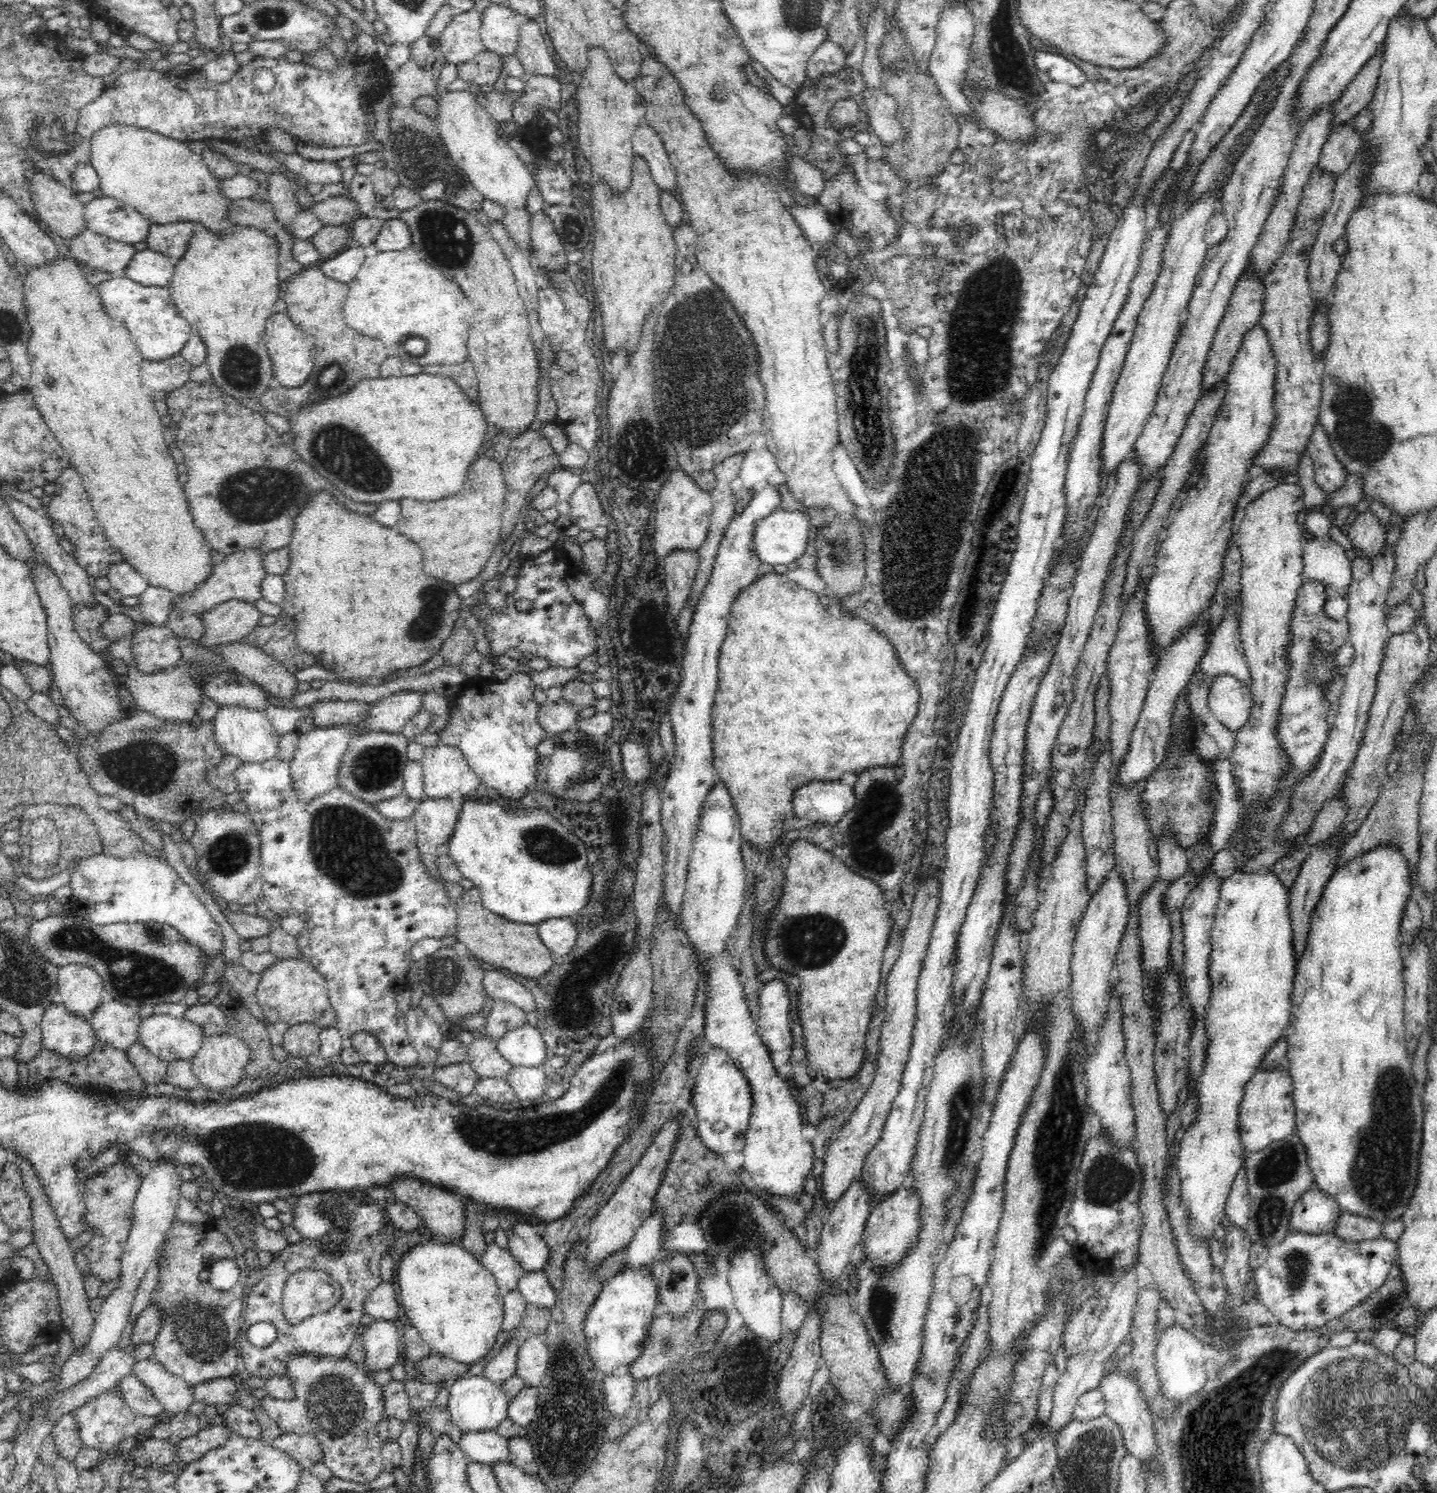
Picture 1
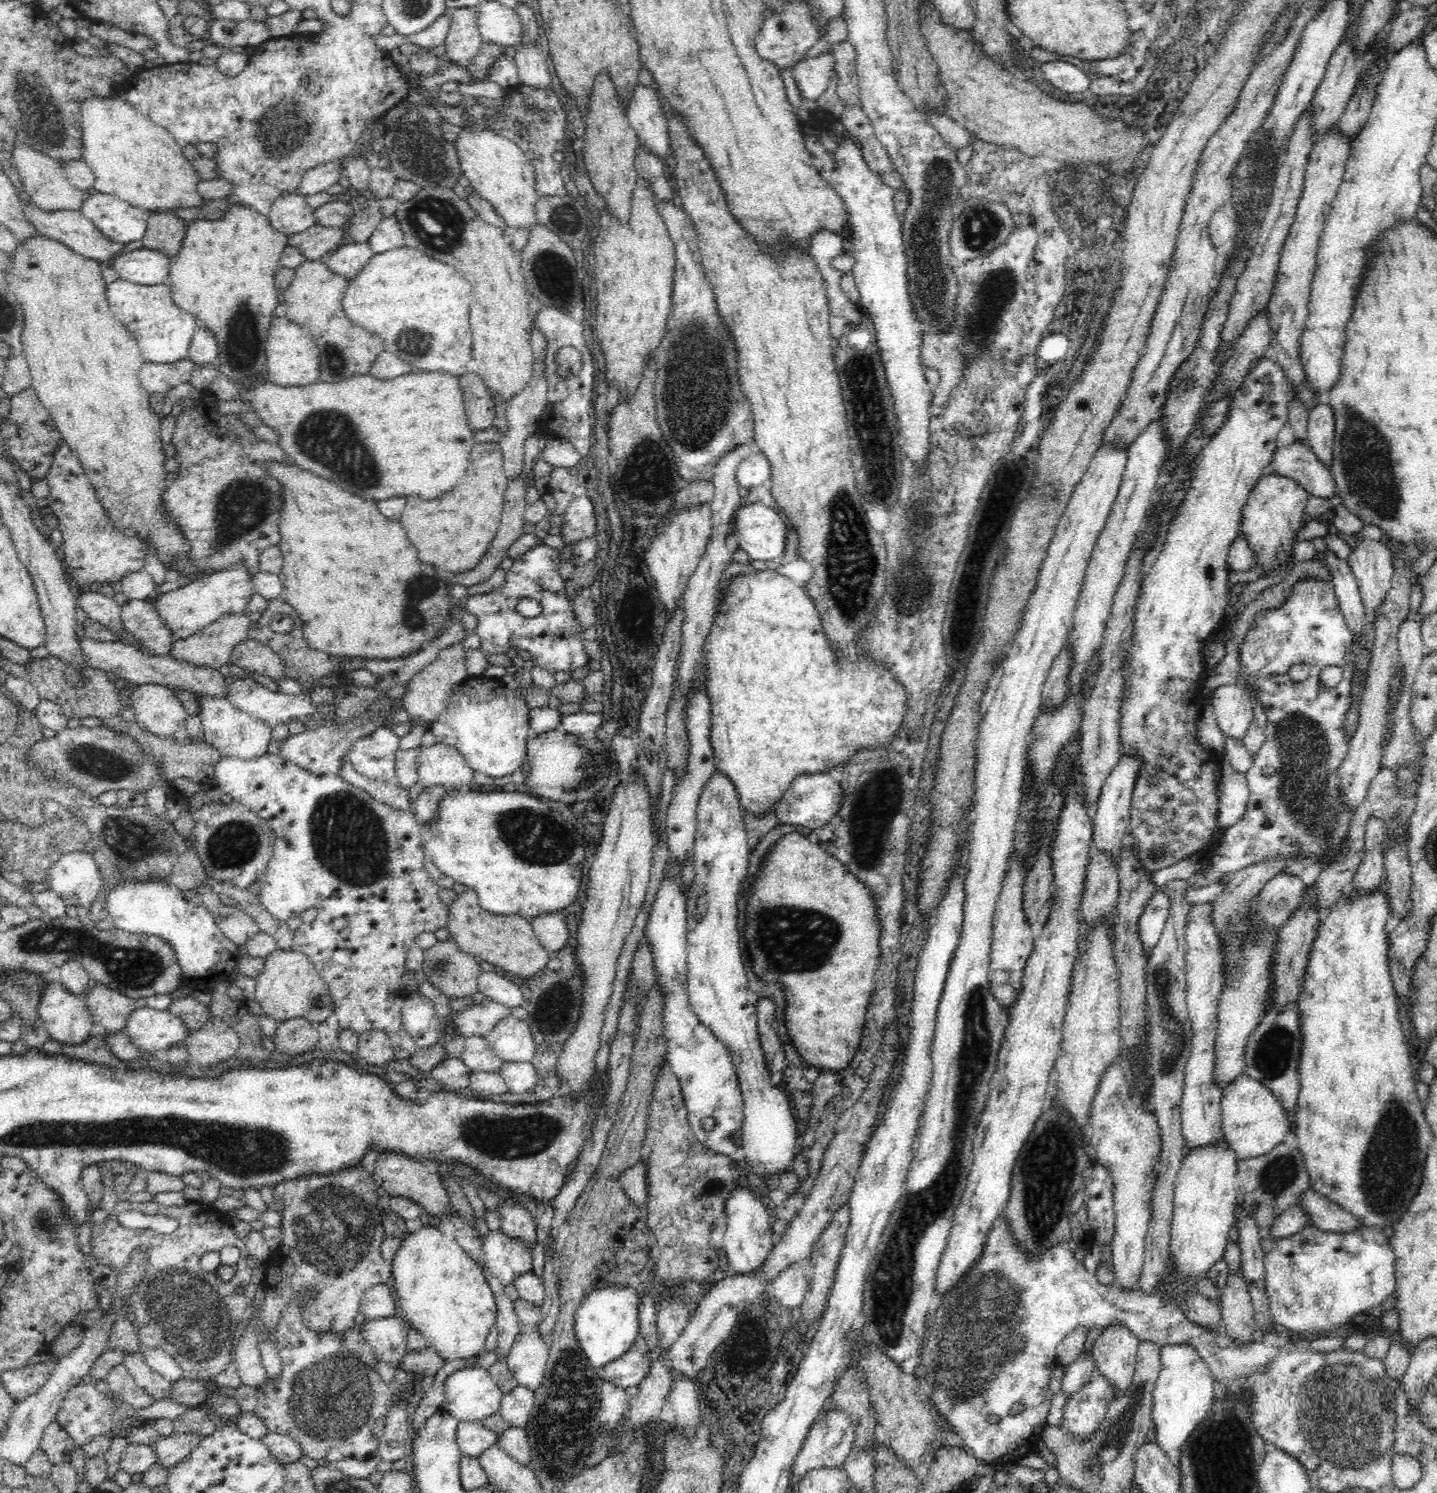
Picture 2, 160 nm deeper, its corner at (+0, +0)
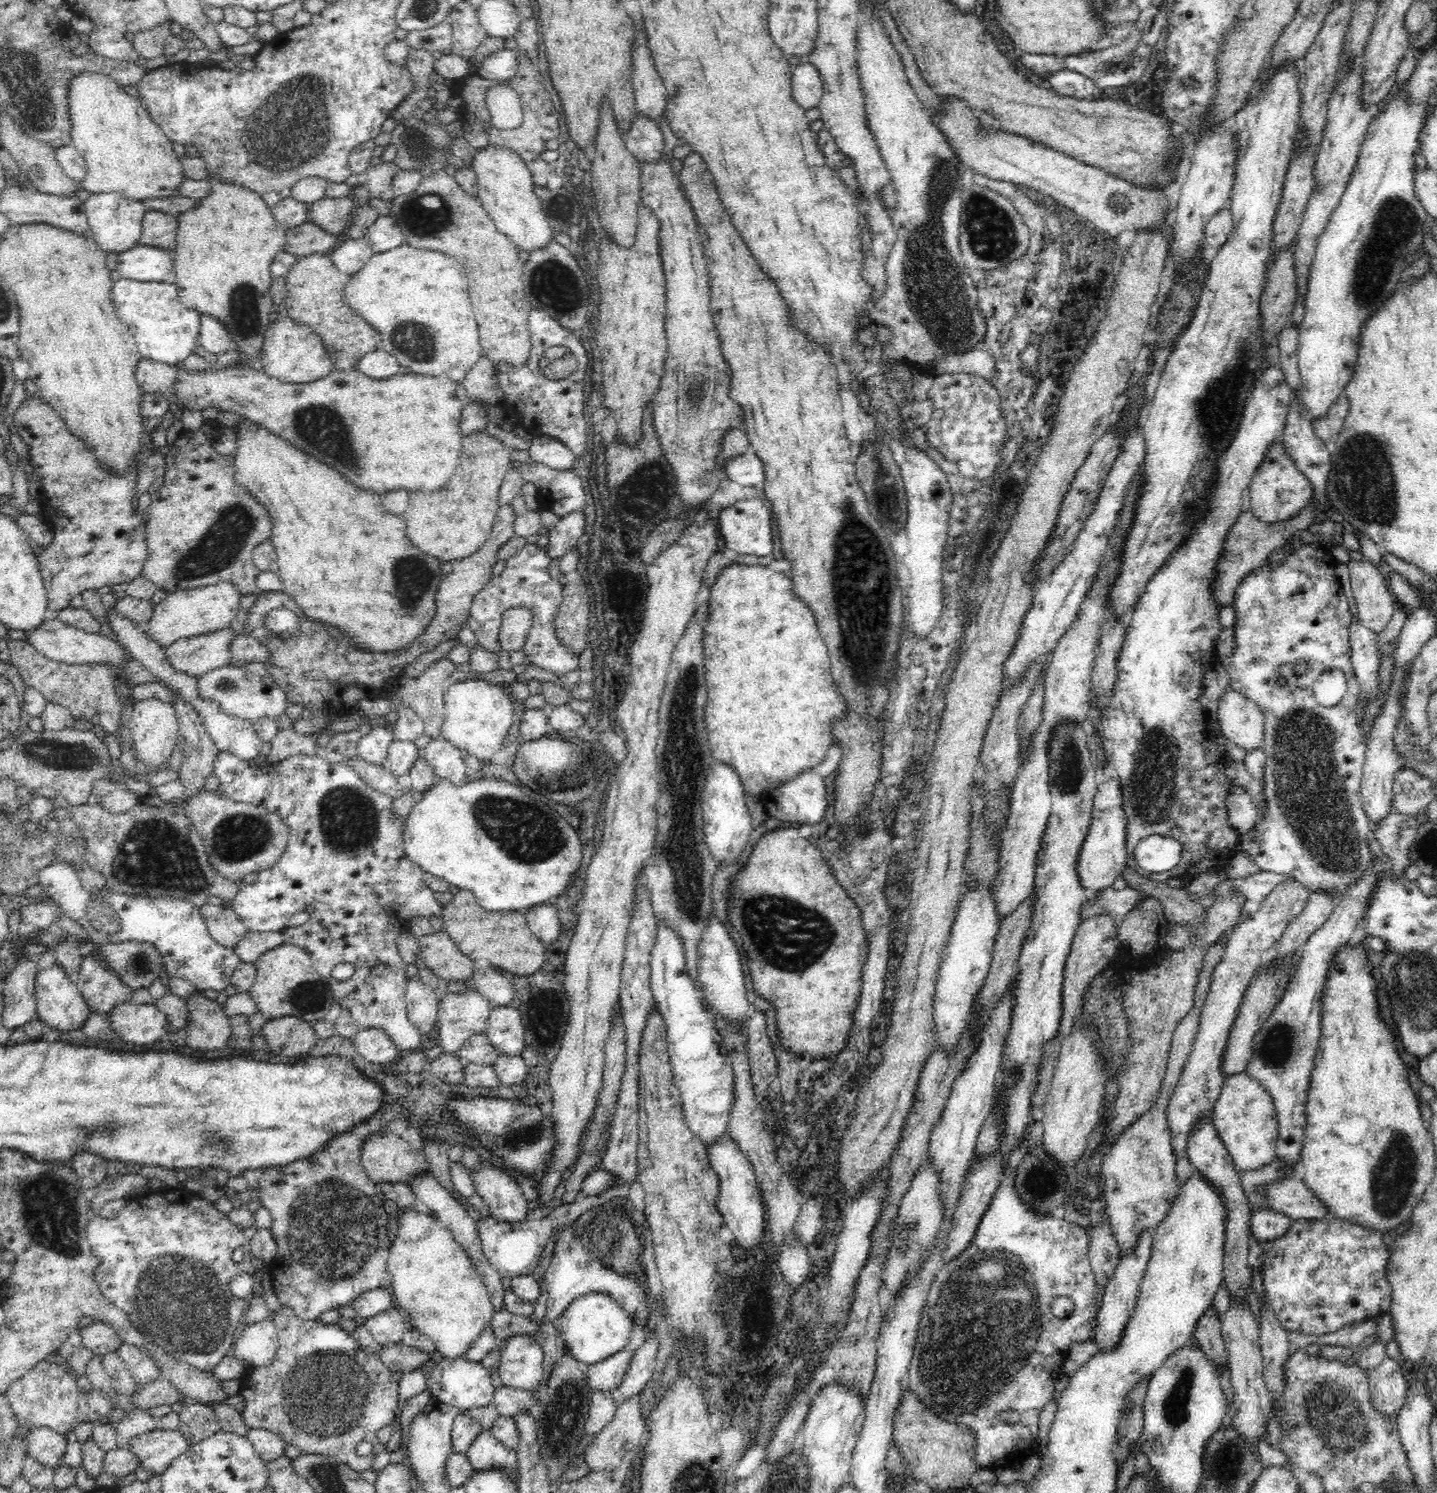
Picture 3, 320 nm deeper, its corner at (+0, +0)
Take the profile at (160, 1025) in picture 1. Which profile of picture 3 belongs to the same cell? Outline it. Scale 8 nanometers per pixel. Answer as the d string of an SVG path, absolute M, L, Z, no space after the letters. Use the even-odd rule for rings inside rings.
M123 1002L107 1016L110 1028L125 1043L152 1044L163 1033L169 1034L166 1015L153 1004Z

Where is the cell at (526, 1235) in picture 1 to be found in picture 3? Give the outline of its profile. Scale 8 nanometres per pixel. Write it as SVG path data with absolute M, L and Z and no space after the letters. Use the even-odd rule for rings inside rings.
M480 1160L478 1168L471 1174L477 1193L487 1204L492 1218L496 1218L499 1222L524 1222L527 1218L528 1202L524 1198L520 1183L516 1178L506 1172L504 1168L498 1168L486 1160Z

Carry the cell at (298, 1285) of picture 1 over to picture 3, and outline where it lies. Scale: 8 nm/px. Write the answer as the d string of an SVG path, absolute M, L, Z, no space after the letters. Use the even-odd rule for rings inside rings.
M282 1305L279 1310L270 1314L271 1319L274 1321L277 1328L277 1342L278 1342L278 1354L274 1358L274 1362L270 1366L254 1366L252 1370L245 1373L241 1381L241 1388L239 1390L240 1396L244 1398L245 1408L241 1412L243 1415L246 1426L251 1428L261 1428L262 1430L269 1430L274 1434L277 1434L284 1442L292 1444L300 1448L303 1453L310 1454L322 1454L328 1457L334 1457L337 1461L348 1465L350 1469L355 1470L357 1473L363 1473L372 1467L372 1461L376 1458L378 1452L384 1450L384 1444L378 1441L376 1432L383 1426L388 1426L392 1420L394 1420L394 1414L396 1414L396 1406L398 1406L398 1384L390 1380L391 1371L377 1359L376 1355L370 1352L366 1352L364 1346L360 1345L360 1341L355 1334L348 1334L339 1325L328 1325L322 1323L319 1319L304 1320L300 1318L292 1308ZM361 1442L370 1442L373 1449L367 1456L360 1456L358 1454L358 1444Z

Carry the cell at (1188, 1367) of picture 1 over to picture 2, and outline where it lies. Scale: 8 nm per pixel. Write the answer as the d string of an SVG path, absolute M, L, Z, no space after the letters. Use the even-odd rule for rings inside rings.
M1170 1344L1160 1350L1161 1371L1154 1390L1151 1420L1154 1422L1155 1442L1171 1457L1178 1467L1180 1457L1184 1456L1188 1438L1200 1422L1208 1418L1208 1412L1216 1401L1214 1396L1213 1373L1190 1345Z

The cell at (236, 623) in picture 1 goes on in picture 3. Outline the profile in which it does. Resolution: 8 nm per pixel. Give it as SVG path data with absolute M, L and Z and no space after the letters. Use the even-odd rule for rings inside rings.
M228 626L216 632L180 639L164 648L165 655L174 670L199 677L232 661L229 648L235 636Z

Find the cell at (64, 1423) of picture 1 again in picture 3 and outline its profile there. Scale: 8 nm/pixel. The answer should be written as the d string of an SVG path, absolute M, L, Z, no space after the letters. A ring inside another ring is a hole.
M47 1426L30 1429L25 1436L24 1442L27 1448L27 1456L32 1457L38 1464L54 1467L62 1458L67 1437L58 1434Z

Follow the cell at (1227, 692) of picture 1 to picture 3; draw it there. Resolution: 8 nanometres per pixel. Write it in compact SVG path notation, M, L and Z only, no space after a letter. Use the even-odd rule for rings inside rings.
M1228 689L1218 700L1218 728L1222 735L1245 751L1261 750L1264 741L1264 713L1243 694Z

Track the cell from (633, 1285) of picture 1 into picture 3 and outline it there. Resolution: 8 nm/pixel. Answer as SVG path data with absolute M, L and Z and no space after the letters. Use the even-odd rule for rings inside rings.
M590 1292L576 1298L566 1307L565 1326L562 1327L561 1337L563 1338L564 1348L568 1349L568 1353L576 1361L590 1366L605 1360L608 1356L617 1354L620 1350L624 1350L628 1341L634 1337L634 1326L633 1317L609 1295L600 1292Z

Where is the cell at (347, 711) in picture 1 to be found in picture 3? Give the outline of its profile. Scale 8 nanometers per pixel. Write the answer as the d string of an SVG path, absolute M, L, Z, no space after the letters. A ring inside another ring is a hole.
M224 665L209 670L206 674L197 677L197 691L200 698L216 702L226 713L244 720L255 721L268 717L277 720L288 706L284 690L276 684L272 677L254 674L246 667Z

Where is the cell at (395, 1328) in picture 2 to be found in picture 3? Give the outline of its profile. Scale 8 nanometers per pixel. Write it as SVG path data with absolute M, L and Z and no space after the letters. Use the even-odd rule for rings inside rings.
M395 1306L372 1318L365 1319L364 1324L374 1340L382 1347L386 1346L387 1348L400 1343L403 1334L409 1329L405 1313L397 1310Z

